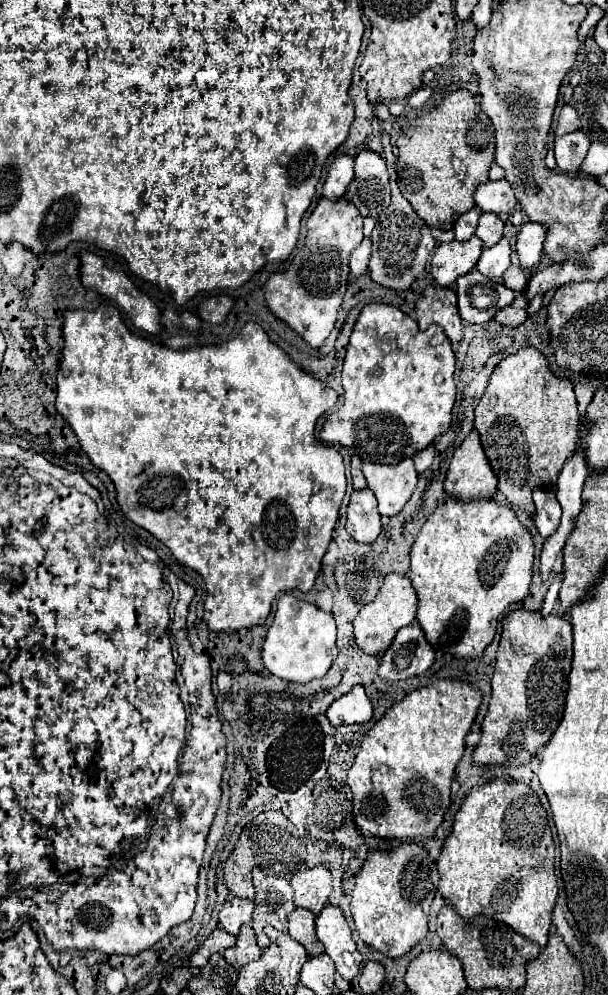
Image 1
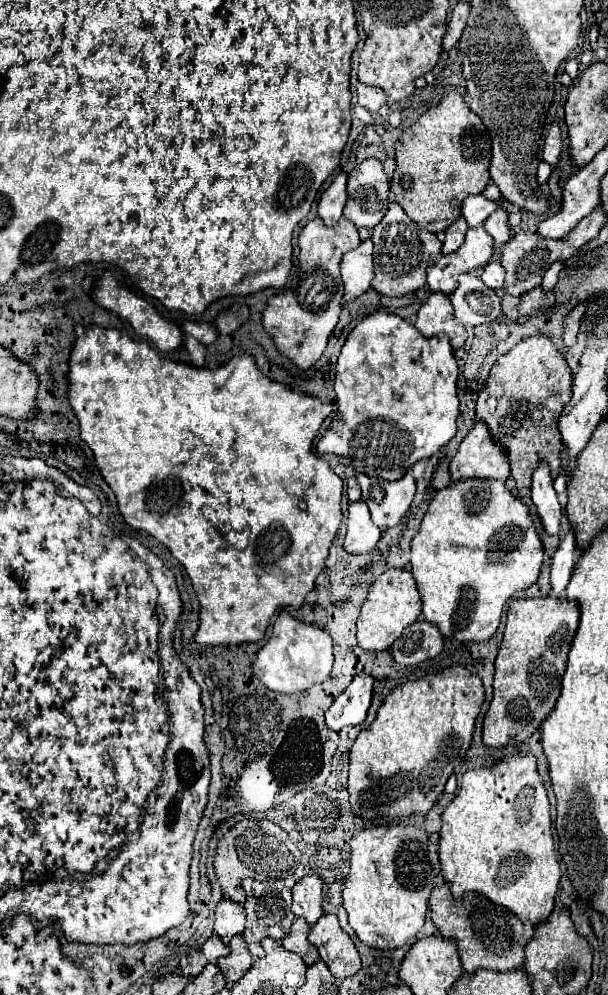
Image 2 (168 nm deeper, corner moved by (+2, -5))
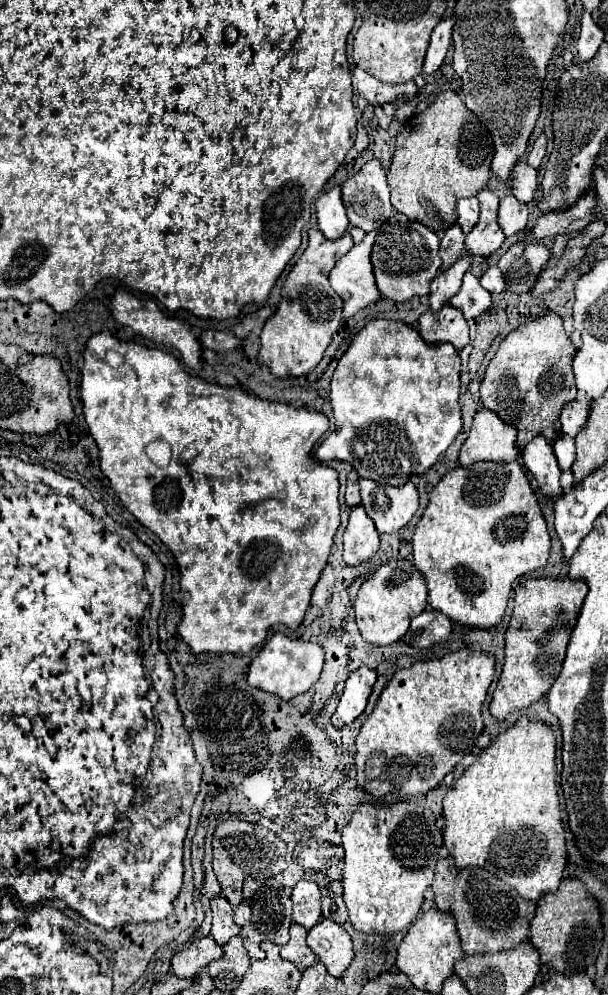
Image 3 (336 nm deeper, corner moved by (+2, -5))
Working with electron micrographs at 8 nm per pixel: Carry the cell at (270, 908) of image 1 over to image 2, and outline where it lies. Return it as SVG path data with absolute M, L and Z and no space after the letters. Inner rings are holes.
M246 877L242 881L242 889L246 891L246 903L244 903L244 913L246 913L246 929L242 933L244 941L248 943L248 949L252 957L264 957L264 949L260 947L260 941L264 937L272 939L284 939L290 931L290 925L294 921L294 913L290 911L292 905L292 895L282 879L276 881L256 881L254 877Z

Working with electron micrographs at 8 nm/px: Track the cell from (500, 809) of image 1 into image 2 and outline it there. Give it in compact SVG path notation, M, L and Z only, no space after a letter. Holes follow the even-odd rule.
M518 751L516 755L510 755L492 767L476 767L466 771L456 797L442 813L438 845L444 879L450 883L450 891L454 895L478 891L496 905L510 909L514 915L518 915L518 919L534 925L552 913L560 881L560 865L554 851L550 801L532 753Z

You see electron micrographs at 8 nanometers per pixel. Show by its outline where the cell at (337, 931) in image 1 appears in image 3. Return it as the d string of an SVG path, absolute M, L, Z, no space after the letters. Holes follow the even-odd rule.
M322 919L308 931L308 947L334 977L340 977L354 961L350 935L332 919Z

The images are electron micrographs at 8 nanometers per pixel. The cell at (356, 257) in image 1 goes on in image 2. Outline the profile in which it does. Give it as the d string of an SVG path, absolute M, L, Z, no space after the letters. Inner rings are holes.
M362 241L356 249L348 251L340 261L340 275L344 283L344 301L350 303L370 289L374 279L372 241Z

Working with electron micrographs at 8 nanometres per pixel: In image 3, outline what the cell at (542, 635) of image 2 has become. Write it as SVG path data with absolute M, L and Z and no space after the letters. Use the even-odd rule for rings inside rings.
M524 579L516 587L514 611L506 629L504 665L490 703L490 715L498 721L508 719L512 713L528 709L540 701L552 683L558 679L570 633L574 629L574 615L580 613L588 587L584 581L572 579Z

